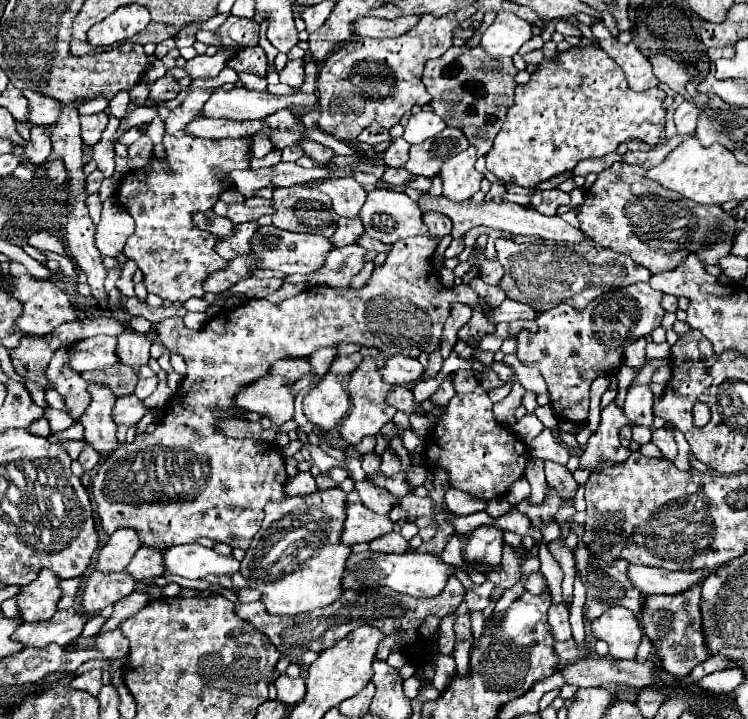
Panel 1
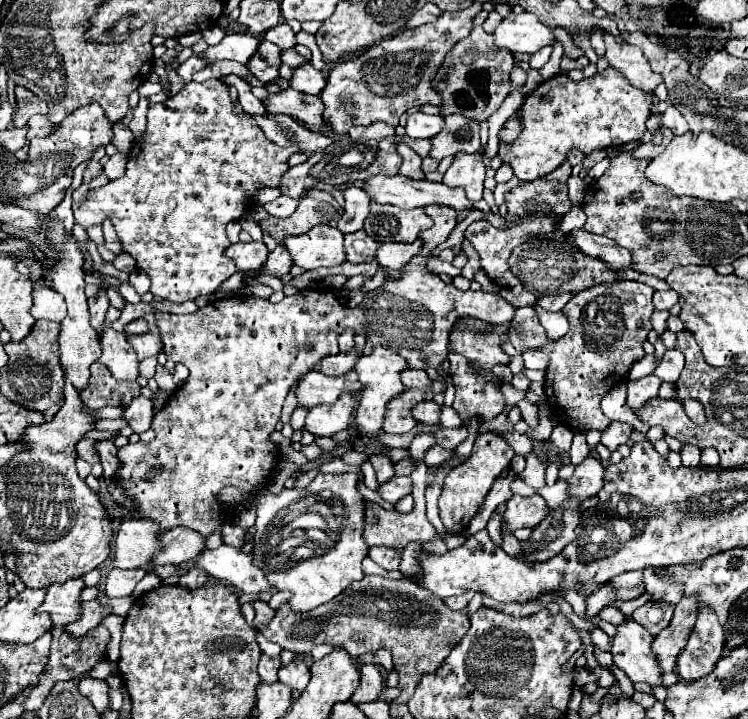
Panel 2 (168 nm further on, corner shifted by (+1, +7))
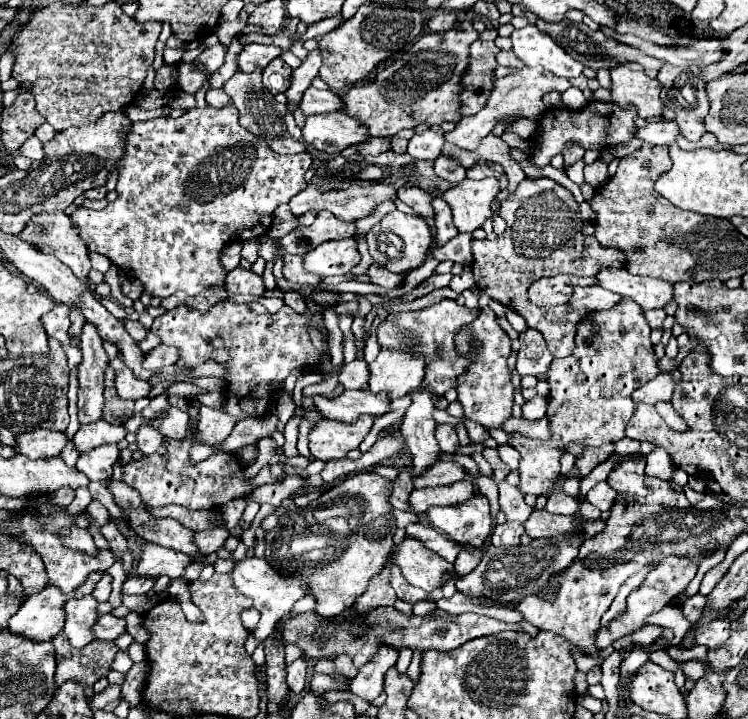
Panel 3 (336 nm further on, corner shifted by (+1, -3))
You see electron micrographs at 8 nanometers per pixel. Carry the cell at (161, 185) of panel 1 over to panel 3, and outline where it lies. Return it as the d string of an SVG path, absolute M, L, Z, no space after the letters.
M206 105L202 109L198 107L192 107L188 109L182 117L178 119L172 119L172 117L158 117L158 119L150 119L150 121L136 121L132 123L132 129L130 129L130 135L126 139L126 157L124 157L124 167L120 169L120 175L118 175L118 199L108 203L102 211L92 211L92 209L86 209L86 207L78 207L70 219L72 223L76 225L76 229L80 231L80 237L88 243L88 249L90 251L96 251L96 253L102 253L106 255L112 263L116 263L128 277L134 277L138 279L144 289L152 295L152 297L160 297L160 299L166 299L170 295L174 295L176 291L184 291L186 295L194 297L206 289L224 289L224 283L226 283L226 269L222 267L220 263L220 253L222 249L234 241L234 239L254 239L254 237L260 237L270 225L272 225L272 211L282 205L282 203L288 203L292 195L300 193L304 187L306 187L306 181L304 181L304 173L306 169L310 167L312 163L312 157L310 153L300 153L300 155L278 155L274 153L268 143L264 139L258 139L254 137L252 133L248 133L240 123L238 123L238 109L234 105L228 105L228 107L212 107L212 105Z

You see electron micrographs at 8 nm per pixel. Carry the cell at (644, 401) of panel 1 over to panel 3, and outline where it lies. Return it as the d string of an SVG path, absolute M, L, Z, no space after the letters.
M660 373L654 379L650 379L644 387L636 389L632 393L632 401L636 405L646 403L646 405L656 405L658 401L670 401L674 393L674 381L668 373Z

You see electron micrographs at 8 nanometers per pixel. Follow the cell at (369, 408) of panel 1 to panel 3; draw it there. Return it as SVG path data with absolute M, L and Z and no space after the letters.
M380 349L376 361L370 363L368 391L388 391L388 399L406 395L412 387L422 385L424 363L408 353Z

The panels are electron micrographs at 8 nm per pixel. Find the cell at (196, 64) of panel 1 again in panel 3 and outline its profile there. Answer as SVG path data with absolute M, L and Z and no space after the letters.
M246 45L242 49L242 53L236 55L238 71L252 73L256 69L264 69L280 53L282 53L282 49L280 47L272 47L272 45Z

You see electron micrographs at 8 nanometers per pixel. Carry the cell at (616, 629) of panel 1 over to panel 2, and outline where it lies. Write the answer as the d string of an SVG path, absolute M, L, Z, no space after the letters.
M628 619L624 625L618 625L618 633L612 639L612 657L614 657L614 665L624 671L624 675L636 685L636 683L648 683L650 687L658 687L664 685L662 683L662 669L658 669L658 661L654 657L652 651L652 641L654 637L642 627L638 625L634 619Z

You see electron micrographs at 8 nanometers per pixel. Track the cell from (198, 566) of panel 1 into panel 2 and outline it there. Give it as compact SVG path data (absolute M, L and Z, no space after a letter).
M220 545L218 549L204 549L198 567L206 569L206 571L210 573L210 577L226 579L228 583L232 583L234 587L238 587L238 589L244 591L244 593L274 593L274 591L276 591L276 589L268 583L268 579L266 579L266 575L262 573L262 569L252 563L252 553L244 553L244 551L238 549L238 547Z

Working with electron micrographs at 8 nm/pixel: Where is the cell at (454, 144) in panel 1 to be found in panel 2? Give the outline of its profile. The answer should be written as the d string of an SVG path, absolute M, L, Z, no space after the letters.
M446 115L446 127L432 139L430 157L444 159L456 153L476 153L480 149L478 121L470 121L462 115Z

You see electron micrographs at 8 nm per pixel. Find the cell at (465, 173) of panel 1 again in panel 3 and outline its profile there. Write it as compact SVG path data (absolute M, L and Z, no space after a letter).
M466 177L442 195L442 199L452 207L454 225L460 233L474 231L482 227L488 217L492 217L490 205L498 191L500 183L496 177L486 177L480 181Z

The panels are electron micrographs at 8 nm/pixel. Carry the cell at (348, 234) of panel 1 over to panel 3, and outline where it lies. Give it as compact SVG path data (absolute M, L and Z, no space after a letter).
M376 261L368 267L366 275L368 275L368 279L370 279L372 283L378 283L378 285L382 285L382 287L396 287L396 285L402 281L402 275L388 271L386 267L378 265Z

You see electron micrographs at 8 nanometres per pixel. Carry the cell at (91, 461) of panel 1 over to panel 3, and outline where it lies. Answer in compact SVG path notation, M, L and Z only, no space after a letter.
M116 445L96 447L88 453L82 453L76 469L82 471L90 481L106 481L112 475L112 465L116 463L120 449Z

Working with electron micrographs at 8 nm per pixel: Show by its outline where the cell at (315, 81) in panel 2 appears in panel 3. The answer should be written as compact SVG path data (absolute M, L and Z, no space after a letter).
M308 87L304 91L304 95L302 95L300 107L302 107L304 115L326 113L326 111L340 111L342 109L342 99L330 89L320 91L316 87Z

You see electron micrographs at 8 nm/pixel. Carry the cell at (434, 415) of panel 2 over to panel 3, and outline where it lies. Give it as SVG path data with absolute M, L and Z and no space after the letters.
M436 425L436 439L438 439L438 445L440 445L442 451L454 453L454 449L458 445L458 437L456 437L454 427L450 427L450 425Z

